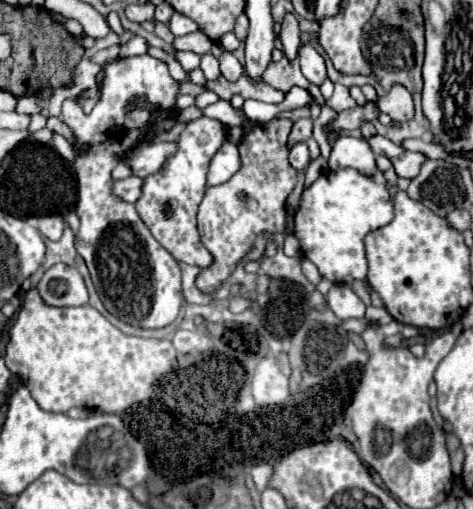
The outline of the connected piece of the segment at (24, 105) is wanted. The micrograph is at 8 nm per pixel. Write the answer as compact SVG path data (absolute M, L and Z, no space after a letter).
M21 97L19 103L17 103L17 113L27 113L27 115L33 115L37 113L39 107L35 103L35 97Z

